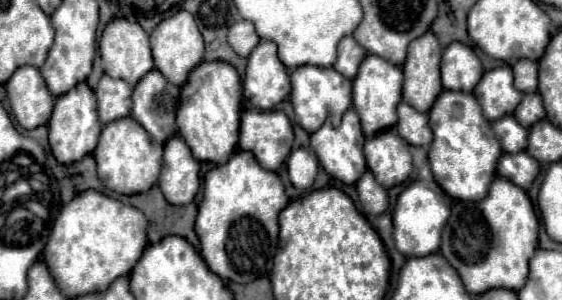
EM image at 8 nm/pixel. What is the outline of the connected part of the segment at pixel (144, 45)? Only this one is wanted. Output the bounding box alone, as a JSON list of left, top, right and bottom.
[100,19,154,87]

